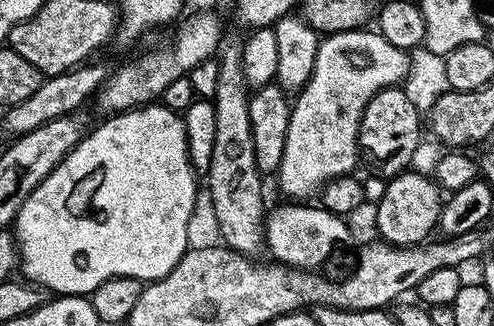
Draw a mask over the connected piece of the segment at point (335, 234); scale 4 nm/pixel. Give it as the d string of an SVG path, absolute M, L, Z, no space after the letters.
M282 202L279 208L265 213L264 231L266 234L265 247L279 264L289 264L292 268L318 270L322 263L333 254L350 236L347 221L327 208L315 206L310 202Z

